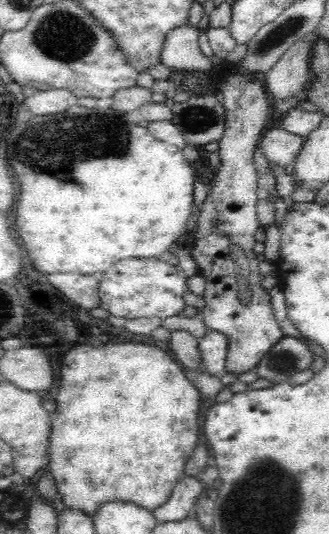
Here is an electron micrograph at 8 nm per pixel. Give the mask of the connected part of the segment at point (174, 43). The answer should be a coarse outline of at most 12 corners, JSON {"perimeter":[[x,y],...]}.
{"perimeter":[[200,28],[167,32],[160,63],[187,72],[213,71],[199,48]]}

